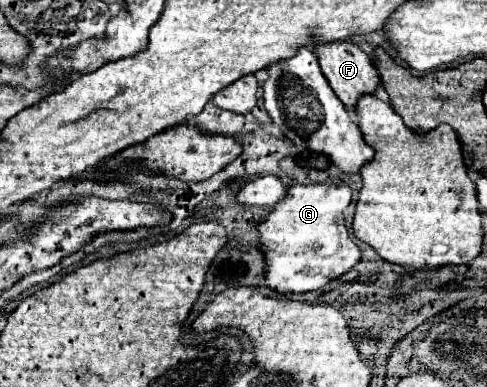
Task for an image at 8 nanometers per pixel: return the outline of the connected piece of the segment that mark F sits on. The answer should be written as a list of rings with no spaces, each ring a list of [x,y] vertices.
[[[334,41],[334,43],[316,43],[314,45],[314,55],[318,57],[320,69],[324,73],[324,77],[328,79],[330,87],[334,89],[334,93],[338,95],[338,99],[348,107],[354,109],[358,95],[364,93],[374,93],[376,85],[380,83],[378,71],[374,67],[374,63],[370,61],[370,57],[352,41]]]

